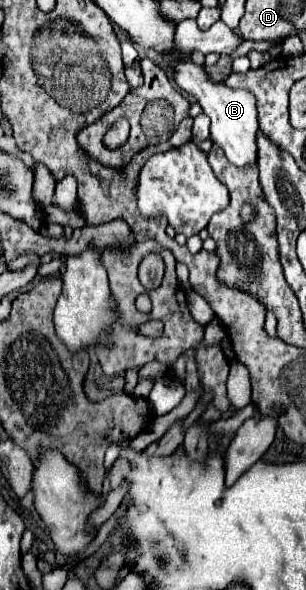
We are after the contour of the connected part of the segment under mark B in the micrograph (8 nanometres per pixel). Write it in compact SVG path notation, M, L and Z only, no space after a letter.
M183 59L183 61L175 63L173 79L185 93L189 93L197 99L203 113L211 119L211 141L215 141L223 147L225 157L237 167L255 163L255 153L257 153L255 135L259 129L255 95L245 89L231 89L223 83L211 81L209 73L205 71L205 65L195 65L191 59Z

